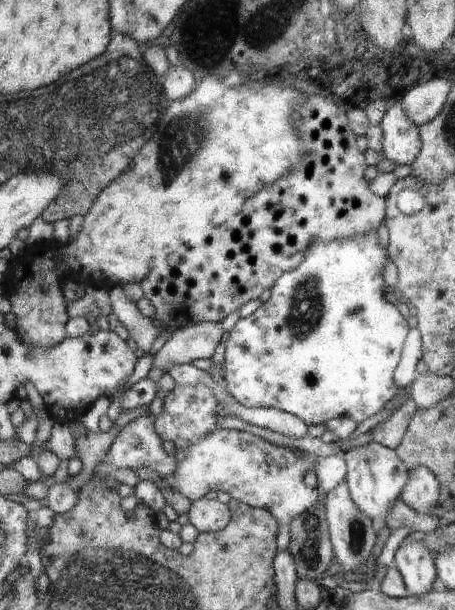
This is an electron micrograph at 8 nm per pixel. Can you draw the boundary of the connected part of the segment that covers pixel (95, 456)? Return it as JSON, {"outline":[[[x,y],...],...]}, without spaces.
{"outline":[[[114,424],[108,432],[96,434],[89,431],[88,434],[76,439],[76,453],[77,458],[82,461],[82,469],[67,480],[67,484],[74,491],[79,492],[87,481],[92,480],[96,466],[106,460],[106,452],[122,428]]]}

